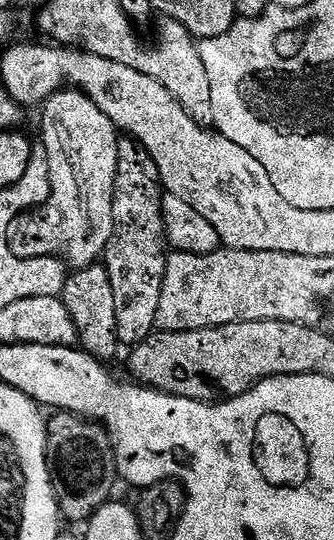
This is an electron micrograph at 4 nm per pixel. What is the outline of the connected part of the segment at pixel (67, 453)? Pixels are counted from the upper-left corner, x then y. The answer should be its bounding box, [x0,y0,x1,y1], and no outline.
[46,412,120,523]

